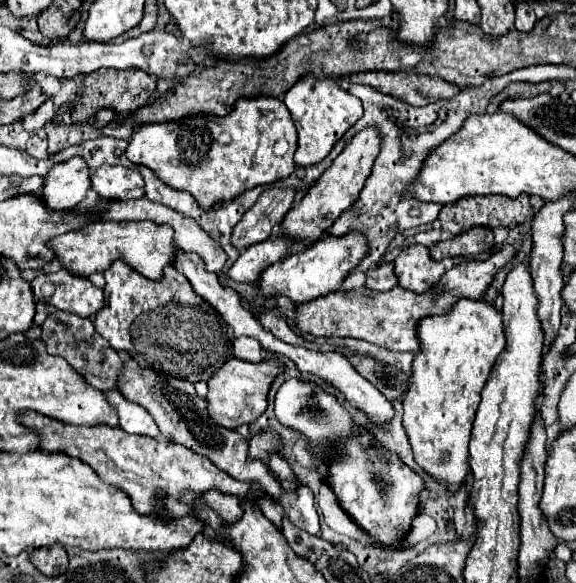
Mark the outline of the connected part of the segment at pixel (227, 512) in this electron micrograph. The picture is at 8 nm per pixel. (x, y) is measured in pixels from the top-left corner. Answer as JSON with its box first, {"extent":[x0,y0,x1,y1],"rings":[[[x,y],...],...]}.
{"extent":[203,490,243,524],"rings":[[[209,490],[203,494],[203,502],[205,506],[213,508],[219,518],[223,520],[223,524],[235,524],[243,514],[241,508],[241,498],[229,498],[229,494],[223,494],[219,490]]]}

